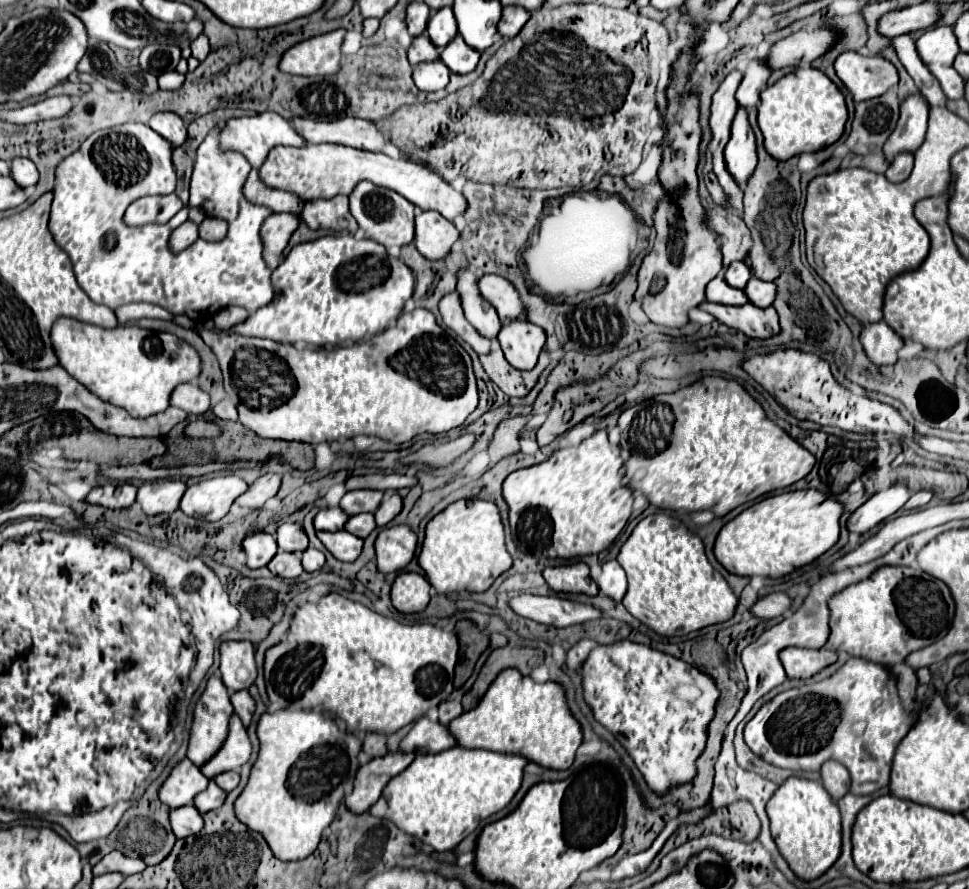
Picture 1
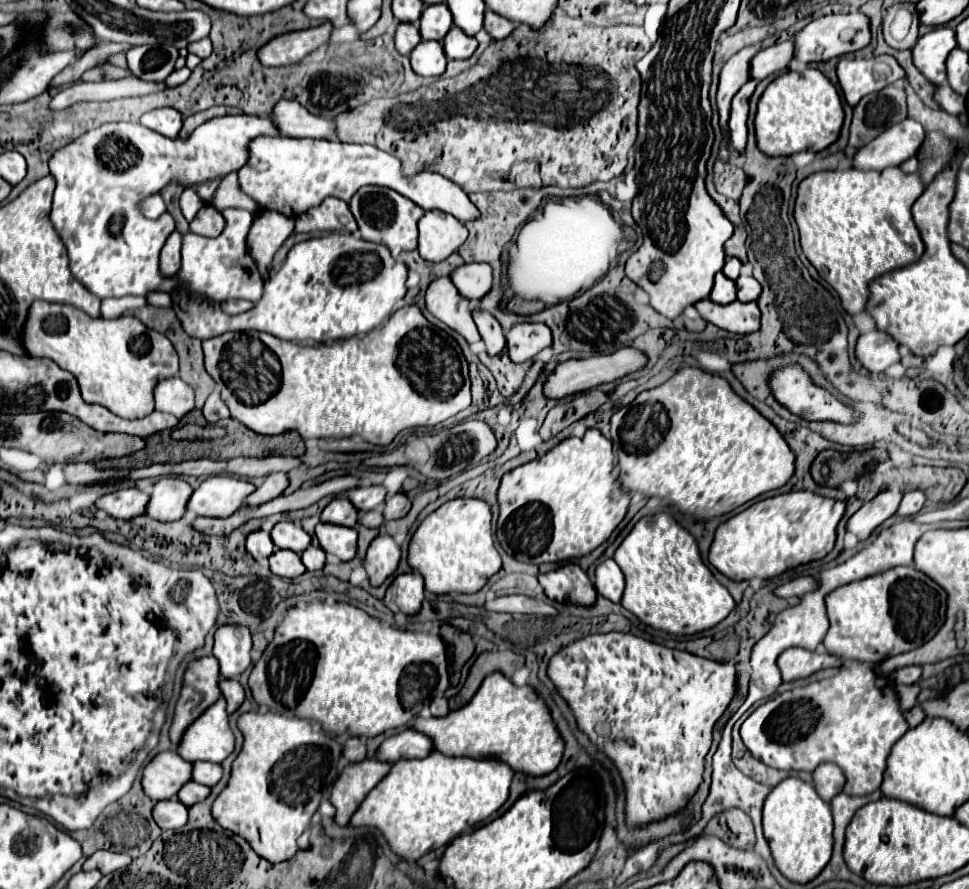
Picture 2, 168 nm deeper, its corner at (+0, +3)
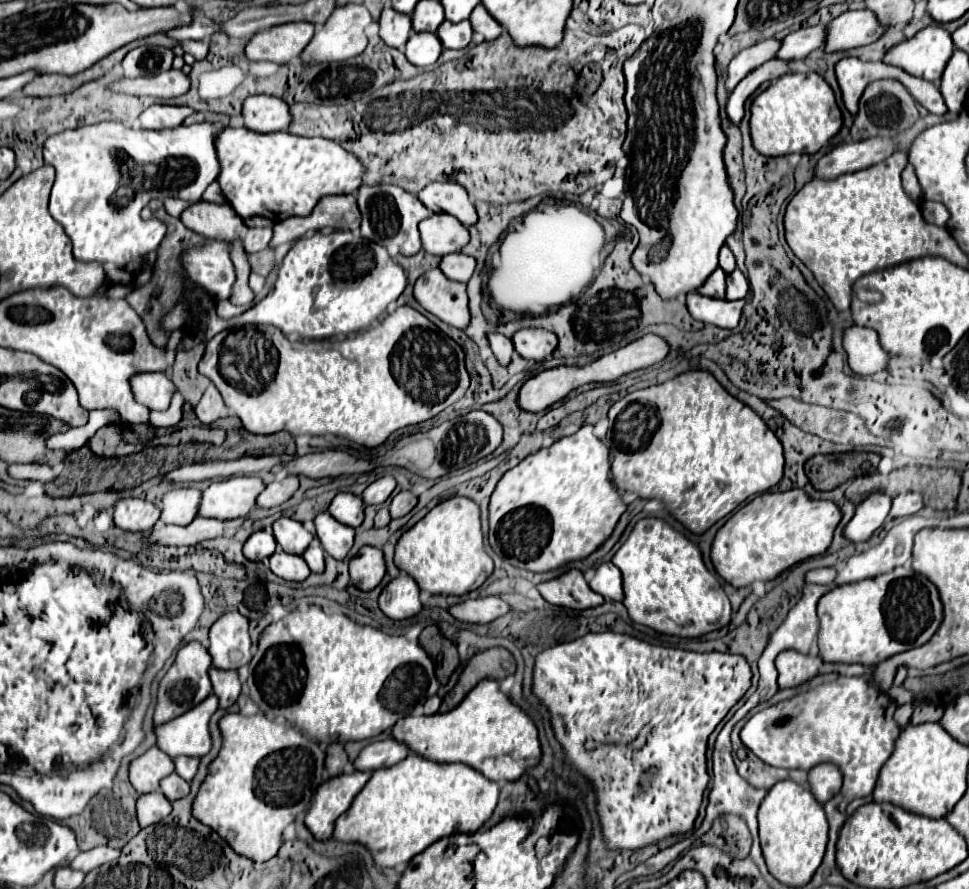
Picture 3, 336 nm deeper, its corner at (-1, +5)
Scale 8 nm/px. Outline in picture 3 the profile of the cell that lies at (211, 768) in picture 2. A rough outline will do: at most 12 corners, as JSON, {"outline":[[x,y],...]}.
{"outline":[[177,757],[175,773],[191,781],[197,771],[197,757]]}

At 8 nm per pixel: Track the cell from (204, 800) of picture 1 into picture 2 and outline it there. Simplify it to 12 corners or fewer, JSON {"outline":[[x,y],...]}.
{"outline":[[190,781],[180,789],[178,799],[186,807],[206,799],[210,787]]}

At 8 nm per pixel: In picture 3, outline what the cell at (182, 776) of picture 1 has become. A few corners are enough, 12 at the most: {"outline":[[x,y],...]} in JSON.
{"outline":[[151,747],[129,763],[137,793],[159,791],[173,761]]}

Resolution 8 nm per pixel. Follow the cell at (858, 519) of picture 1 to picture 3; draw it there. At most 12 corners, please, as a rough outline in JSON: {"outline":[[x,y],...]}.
{"outline":[[869,495],[845,525],[851,543],[867,541],[883,525],[891,497]]}

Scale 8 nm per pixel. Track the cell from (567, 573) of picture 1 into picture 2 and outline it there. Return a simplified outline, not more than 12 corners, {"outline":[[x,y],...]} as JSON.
{"outline":[[576,563],[538,577],[560,603],[592,605],[596,589]]}

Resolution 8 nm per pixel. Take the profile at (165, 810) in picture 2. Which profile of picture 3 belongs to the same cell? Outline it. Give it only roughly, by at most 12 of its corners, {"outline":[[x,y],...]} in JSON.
{"outline":[[161,793],[137,799],[137,821],[153,825],[171,813],[171,801]]}

